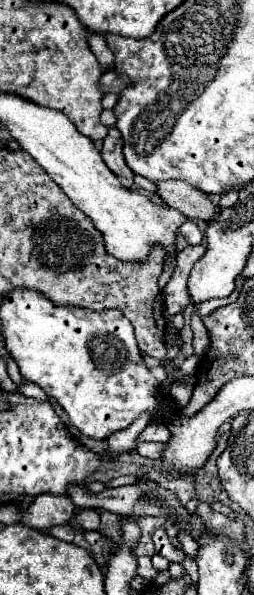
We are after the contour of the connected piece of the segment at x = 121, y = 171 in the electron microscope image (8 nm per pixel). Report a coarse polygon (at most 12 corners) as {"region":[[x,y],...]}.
{"region":[[116,128],[104,138],[102,158],[118,176],[132,180],[126,166],[122,138]]}

